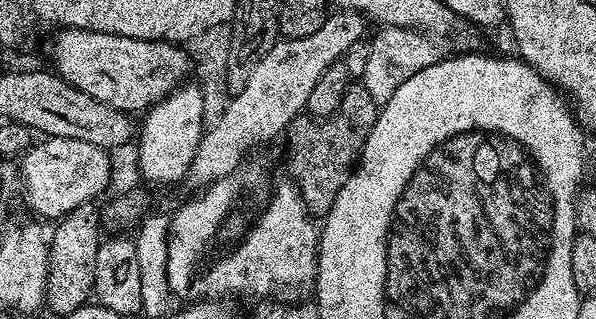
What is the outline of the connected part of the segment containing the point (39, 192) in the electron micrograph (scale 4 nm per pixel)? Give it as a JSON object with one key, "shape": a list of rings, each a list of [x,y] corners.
{"shape":[[[47,137],[39,146],[31,145],[20,158],[27,204],[39,214],[39,219],[59,220],[78,205],[93,203],[94,197],[110,182],[109,156],[105,149],[76,139]]]}

